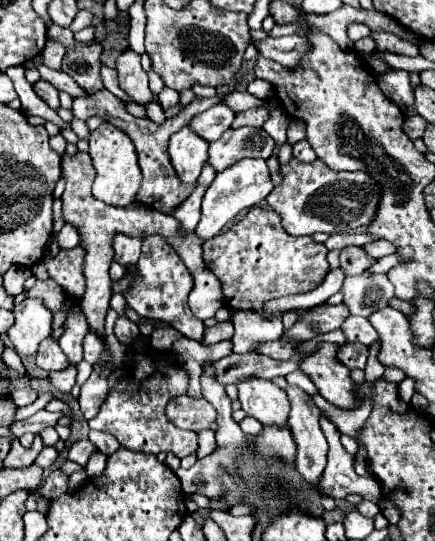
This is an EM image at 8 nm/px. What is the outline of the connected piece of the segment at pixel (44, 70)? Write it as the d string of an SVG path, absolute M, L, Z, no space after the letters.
M32 59L30 63L26 63L24 67L26 67L26 69L38 69L44 81L52 83L58 91L66 91L70 97L82 97L82 95L86 95L86 91L84 91L82 87L78 87L78 83L76 83L70 75L66 75L64 71L52 71L52 69L48 69L46 65L36 63L34 59Z

